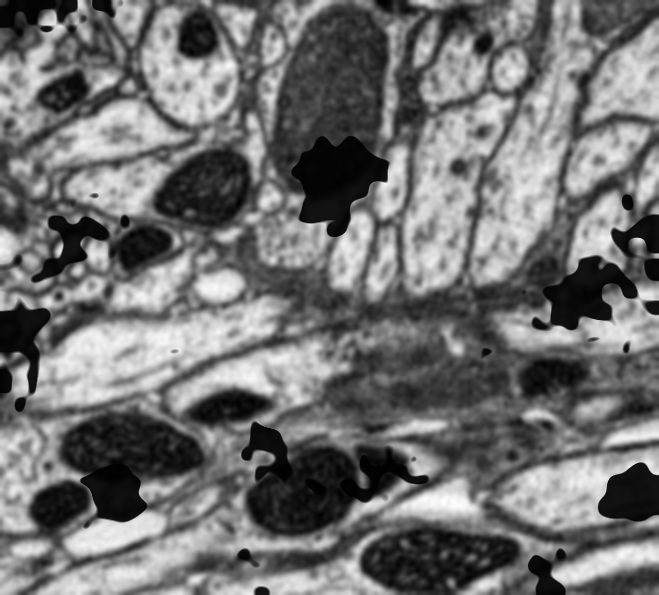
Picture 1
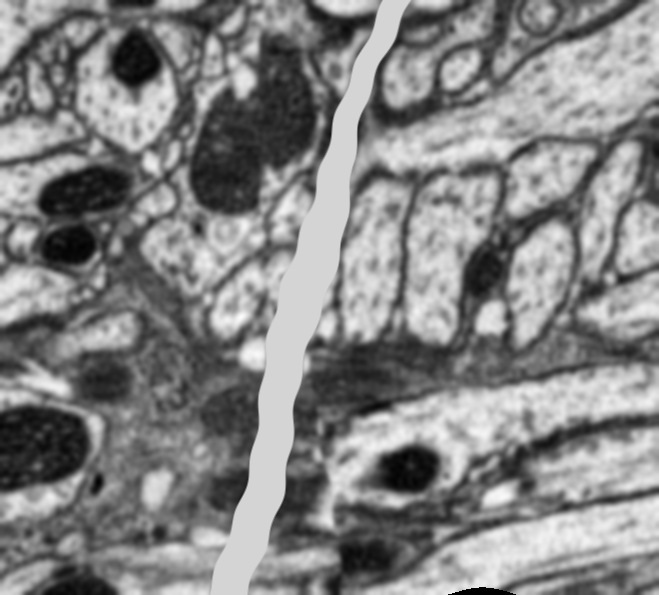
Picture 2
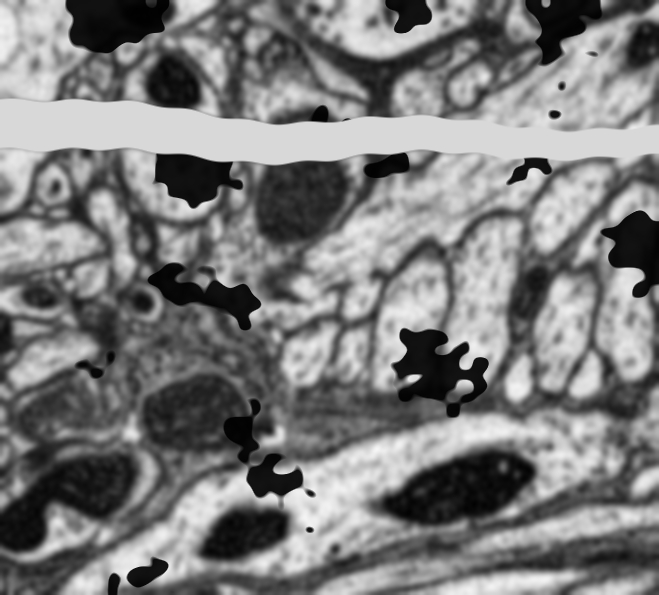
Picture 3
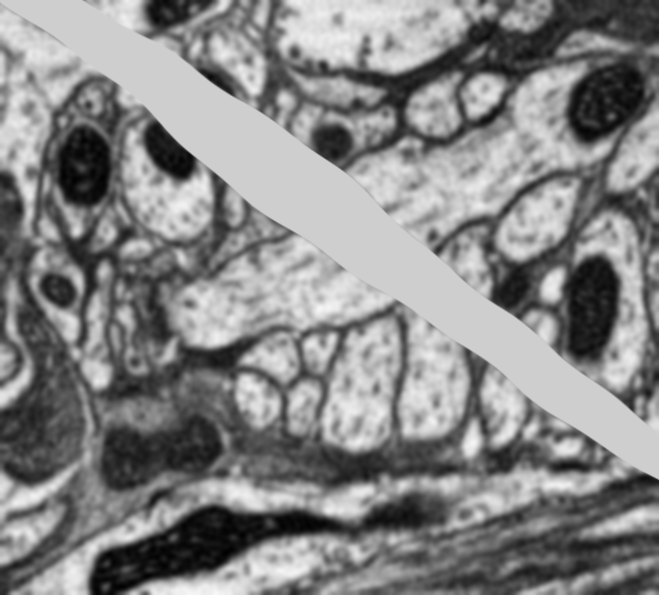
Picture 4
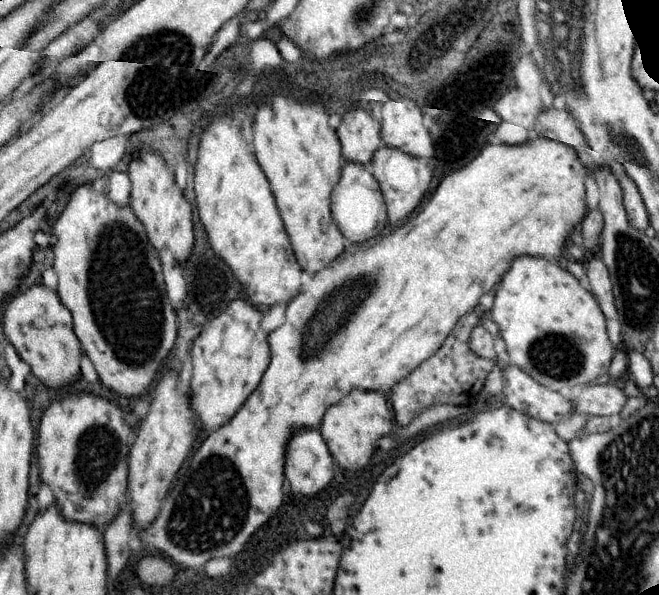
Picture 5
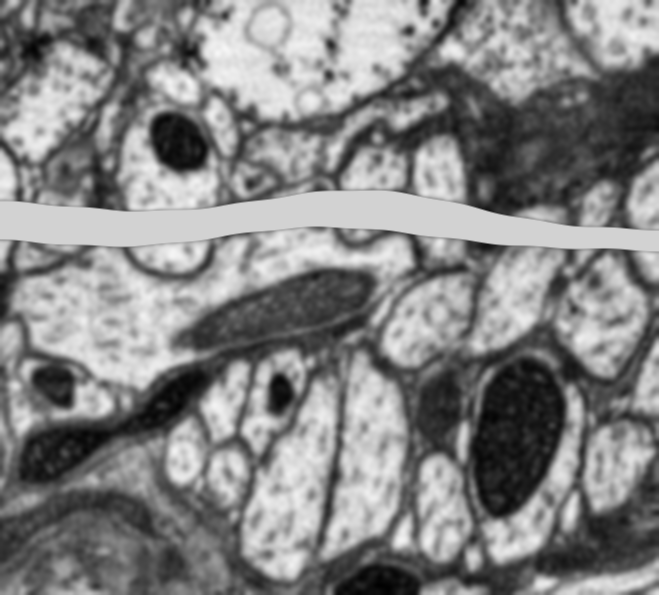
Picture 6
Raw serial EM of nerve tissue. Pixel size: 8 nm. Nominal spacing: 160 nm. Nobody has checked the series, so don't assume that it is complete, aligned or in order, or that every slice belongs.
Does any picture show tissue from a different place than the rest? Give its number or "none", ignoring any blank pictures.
none

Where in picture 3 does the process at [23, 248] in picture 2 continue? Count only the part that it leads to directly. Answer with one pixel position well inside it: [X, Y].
[93, 276]

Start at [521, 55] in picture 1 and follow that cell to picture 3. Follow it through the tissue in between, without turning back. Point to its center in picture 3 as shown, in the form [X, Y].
[468, 83]

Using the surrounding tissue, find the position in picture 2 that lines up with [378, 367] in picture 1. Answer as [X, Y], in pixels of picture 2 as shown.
[329, 356]

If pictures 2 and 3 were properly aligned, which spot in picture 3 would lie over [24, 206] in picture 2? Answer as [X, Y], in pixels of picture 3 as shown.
[76, 265]

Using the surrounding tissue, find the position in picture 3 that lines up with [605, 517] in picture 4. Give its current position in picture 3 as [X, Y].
[637, 510]

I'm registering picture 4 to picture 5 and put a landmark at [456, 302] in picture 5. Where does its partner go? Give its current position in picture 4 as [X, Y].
[250, 255]

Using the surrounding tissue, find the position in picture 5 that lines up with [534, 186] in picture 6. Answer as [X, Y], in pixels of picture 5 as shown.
[201, 468]

